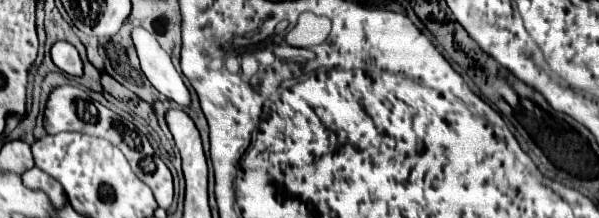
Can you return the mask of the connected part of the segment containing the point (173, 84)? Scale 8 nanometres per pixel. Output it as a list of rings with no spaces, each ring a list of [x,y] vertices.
[[[135,27],[131,37],[133,37],[135,49],[137,49],[139,61],[141,61],[141,69],[145,73],[145,77],[149,79],[149,83],[159,93],[163,93],[167,99],[175,101],[181,107],[189,107],[189,103],[191,103],[189,91],[187,91],[181,75],[173,67],[169,53],[159,45],[157,37],[143,27]]]

